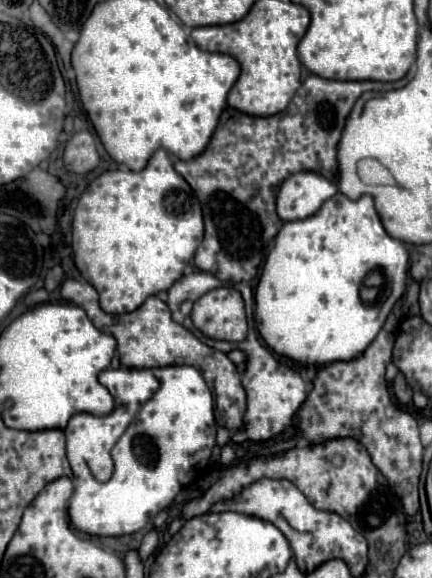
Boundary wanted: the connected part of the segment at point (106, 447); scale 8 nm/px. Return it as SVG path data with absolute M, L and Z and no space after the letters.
M189 365L159 367L151 371L123 366L119 369L108 368L99 374L98 380L109 389L115 403L119 401L119 397L123 397L123 405L115 405L115 411L103 417L77 413L65 427L66 457L74 474L73 497L69 499L69 519L75 529L87 535L119 537L143 529L159 511L163 511L177 497L183 487L187 487L209 465L209 453L215 447L217 433L213 417L213 395L201 373Z

